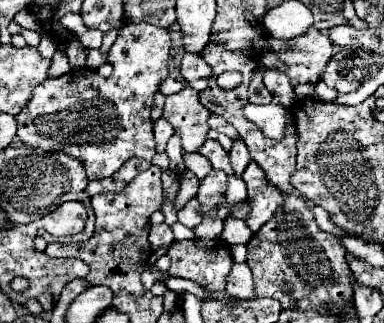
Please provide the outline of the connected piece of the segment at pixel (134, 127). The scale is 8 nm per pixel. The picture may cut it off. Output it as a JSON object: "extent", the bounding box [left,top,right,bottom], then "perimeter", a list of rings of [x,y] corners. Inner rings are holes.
{"extent":[16,21,170,179],"perimeter":[[[146,21],[128,23],[118,31],[118,39],[110,49],[110,63],[114,67],[110,77],[100,77],[96,71],[72,69],[66,75],[50,77],[44,85],[38,85],[32,93],[28,107],[16,115],[18,121],[18,139],[26,147],[44,149],[44,151],[62,151],[68,157],[80,159],[86,167],[88,179],[104,179],[116,173],[128,159],[146,159],[152,161],[156,155],[154,135],[150,123],[150,107],[158,85],[168,77],[168,53],[170,53],[170,33],[162,27],[150,25]]]}

